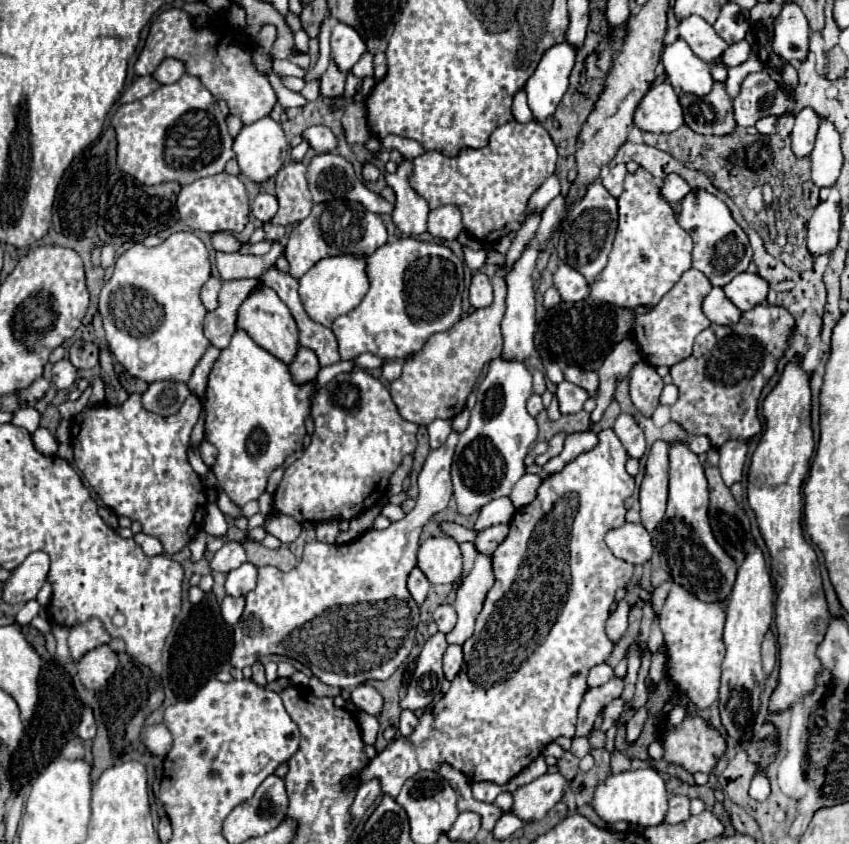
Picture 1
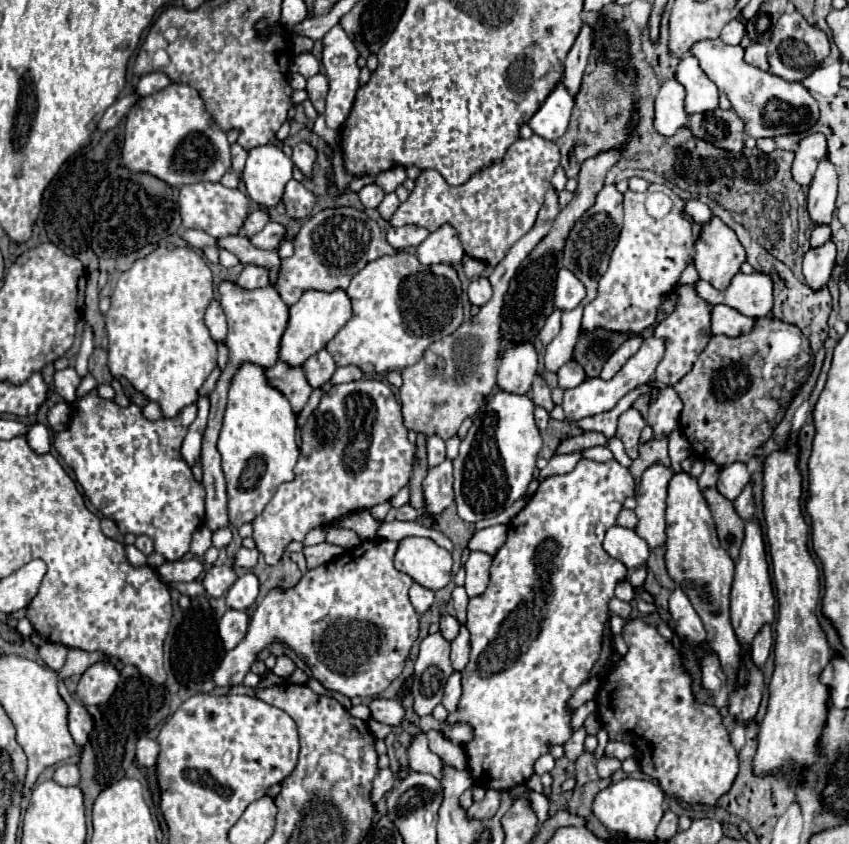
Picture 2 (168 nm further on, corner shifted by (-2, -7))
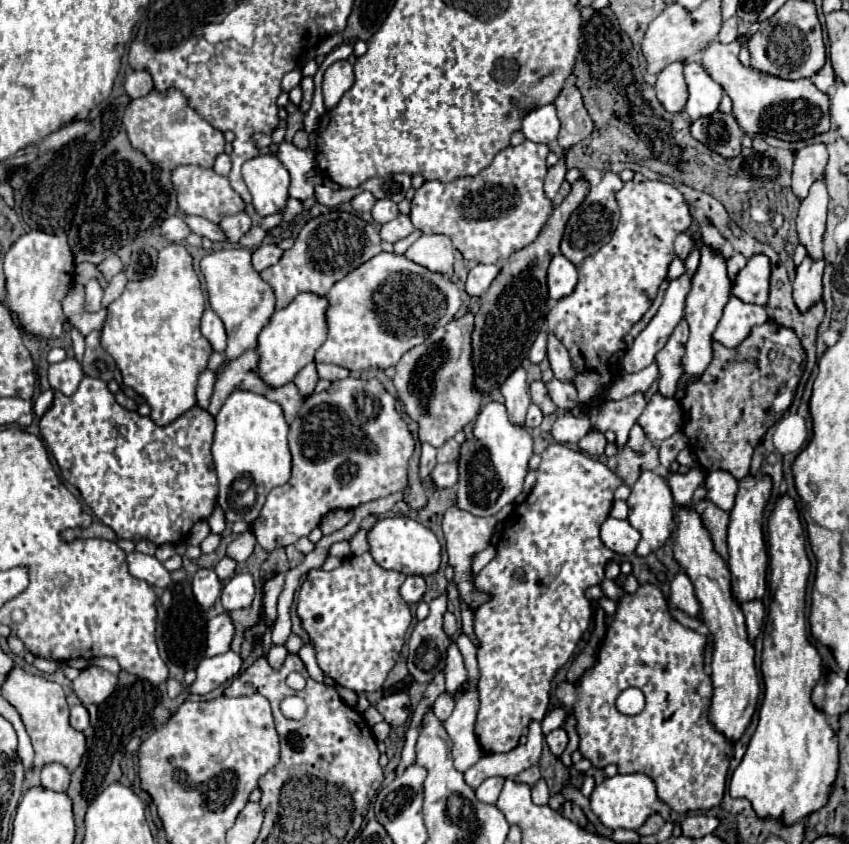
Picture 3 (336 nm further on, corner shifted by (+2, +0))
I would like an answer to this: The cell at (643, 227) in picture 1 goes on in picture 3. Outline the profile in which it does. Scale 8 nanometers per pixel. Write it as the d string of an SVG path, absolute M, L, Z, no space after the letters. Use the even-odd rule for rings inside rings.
M628 181L616 193L616 201L622 215L612 239L596 255L582 261L576 289L550 309L546 325L548 331L556 335L570 351L576 369L574 383L578 387L580 403L588 403L590 407L596 403L602 405L602 411L592 417L592 427L598 431L612 429L616 433L616 443L626 445L632 425L646 409L646 401L642 393L634 393L620 401L606 401L605 385L610 382L607 380L615 377L613 371L608 371L608 357L626 347L622 337L652 305L660 283L668 275L668 265L676 259L674 239L690 227L692 217L682 193L664 181Z

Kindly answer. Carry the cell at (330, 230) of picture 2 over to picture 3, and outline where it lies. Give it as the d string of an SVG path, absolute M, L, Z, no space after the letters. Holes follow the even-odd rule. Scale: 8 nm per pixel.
M330 211L310 219L300 229L294 247L284 251L282 259L274 267L262 271L260 275L276 293L276 309L282 309L302 291L326 295L330 287L342 277L346 277L350 271L372 259L376 253L392 249L392 243L382 241L372 223L366 223L364 219L352 213Z

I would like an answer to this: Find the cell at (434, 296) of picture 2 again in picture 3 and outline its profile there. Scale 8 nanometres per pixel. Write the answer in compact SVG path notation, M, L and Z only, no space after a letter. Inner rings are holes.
M378 253L374 259L362 263L358 269L348 273L344 279L334 283L328 291L328 339L316 353L318 363L334 363L342 365L350 371L362 371L368 367L394 367L404 353L412 347L424 343L432 331L444 327L450 319L454 319L460 309L460 291L456 283L452 283L446 275L438 275L404 255L396 253Z

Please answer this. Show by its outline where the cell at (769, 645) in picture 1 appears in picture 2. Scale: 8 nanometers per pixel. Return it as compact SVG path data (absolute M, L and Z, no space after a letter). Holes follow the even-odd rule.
M764 624L752 642L752 660L756 666L762 666L766 662L770 648L772 648L772 628L770 624Z

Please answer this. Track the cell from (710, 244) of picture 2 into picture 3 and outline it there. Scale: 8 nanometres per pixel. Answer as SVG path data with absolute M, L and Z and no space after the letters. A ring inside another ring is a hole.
M702 245L700 251L700 263L698 263L698 271L694 273L692 279L692 287L690 293L686 297L686 321L690 325L690 339L686 343L686 355L684 355L684 373L678 381L678 391L676 391L676 399L680 399L684 395L684 385L688 381L698 379L704 369L708 367L710 359L712 359L712 333L722 317L722 309L730 299L730 279L726 273L726 257L722 251L716 251L710 245Z

